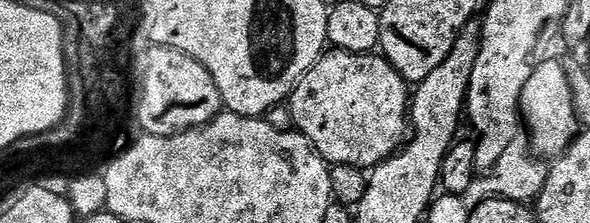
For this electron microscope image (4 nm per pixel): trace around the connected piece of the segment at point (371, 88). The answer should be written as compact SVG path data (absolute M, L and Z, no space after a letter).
M339 50L325 51L318 63L312 67L302 78L302 82L295 88L290 97L291 104L295 107L296 128L304 133L305 138L324 155L329 165L345 164L363 170L371 170L383 160L389 160L395 152L404 147L410 136L410 84L401 76L397 68L384 59L380 54L361 54L358 52L341 52Z

